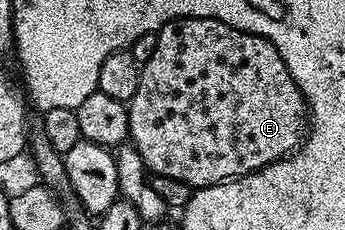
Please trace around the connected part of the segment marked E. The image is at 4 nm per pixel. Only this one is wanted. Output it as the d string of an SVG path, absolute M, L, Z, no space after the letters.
M187 17L184 20L169 21L157 30L157 46L151 55L141 65L141 78L139 79L139 91L128 101L129 110L129 137L131 143L143 155L143 163L150 174L161 177L170 177L173 181L182 181L188 187L200 187L203 185L219 185L231 177L240 177L242 173L251 173L255 169L261 169L272 161L280 160L291 153L298 145L302 144L307 133L307 106L295 79L287 71L279 51L266 37L260 37L257 33L245 33L241 29L231 27L223 21L217 21L214 17Z

